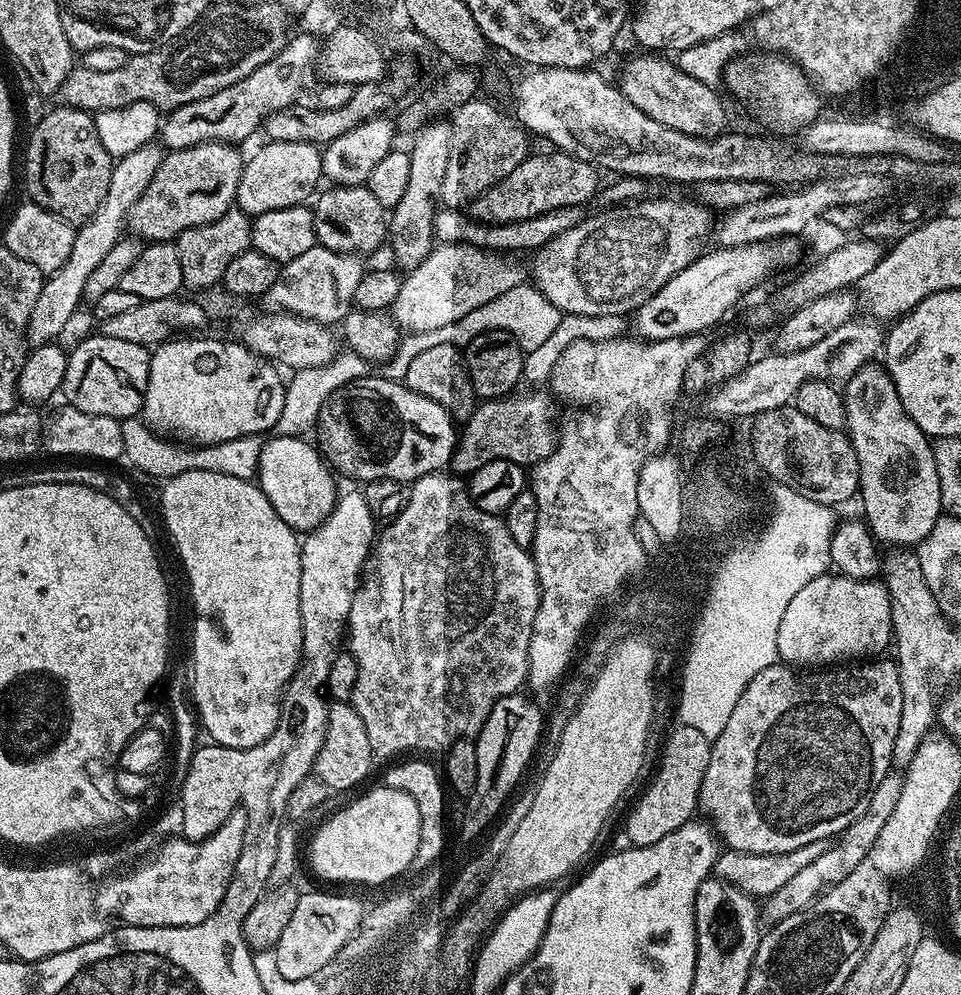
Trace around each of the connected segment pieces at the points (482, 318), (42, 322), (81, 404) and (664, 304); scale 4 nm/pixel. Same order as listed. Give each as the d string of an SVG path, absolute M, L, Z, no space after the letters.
M525 282L514 286L514 290L506 290L506 294L498 294L498 298L486 302L486 306L478 306L476 312L471 312L466 318L452 322L446 327L403 335L401 344L391 359L381 365L380 374L387 380L403 381L410 368L410 363L414 362L419 354L425 350L430 350L433 346L452 344L454 342L453 337L448 335L454 334L456 331L464 335L464 338L471 338L490 328L506 330L520 343L525 353L530 350L538 350L538 346L542 346L542 342L546 342L546 338L550 338L550 334L554 334L554 330L558 330L561 315L558 306L554 306L554 302L550 302L550 298L543 296L531 283Z
M153 142L134 150L134 154L119 157L113 163L109 190L106 191L103 202L97 208L97 212L77 229L73 249L70 250L65 266L45 279L28 324L26 342L29 347L35 349L59 339L64 323L72 314L79 311L84 300L87 279L125 233L129 211L133 208L134 202L142 198L146 186L150 186L165 155L165 149L159 143Z
M93 334L67 355L62 396L69 405L86 414L108 415L118 421L139 417L143 413L152 361L152 352L145 345Z
M777 236L775 240L763 240L754 242L746 246L734 246L733 248L713 247L713 252L705 251L697 255L690 266L686 266L650 302L643 304L636 309L634 319L636 319L635 335L639 339L646 340L665 340L666 338L678 338L679 336L694 336L707 333L707 328L712 328L747 292L752 292L775 268L788 268L791 264L796 264L800 260L802 245L795 236Z

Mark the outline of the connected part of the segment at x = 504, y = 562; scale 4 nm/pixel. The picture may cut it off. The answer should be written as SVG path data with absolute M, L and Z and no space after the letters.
M443 471L431 472L411 481L410 502L406 502L406 510L402 510L402 514L398 514L391 524L383 525L376 543L372 545L372 552L360 574L360 585L354 594L354 606L350 606L346 629L347 651L358 662L358 682L354 682L350 703L358 718L362 718L362 726L366 726L366 738L370 738L373 753L377 757L392 756L395 752L408 752L411 748L417 748L420 754L443 753L455 740L472 738L480 733L493 706L502 698L517 695L523 689L520 687L525 687L530 634L534 630L539 605L540 583L531 551L518 546L518 542L510 538L510 530L497 513L482 510L472 501L467 483L461 477Z

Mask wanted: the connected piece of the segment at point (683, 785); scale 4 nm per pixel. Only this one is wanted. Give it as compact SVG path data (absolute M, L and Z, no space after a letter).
M680 724L668 736L664 744L664 753L660 756L660 769L656 777L648 784L648 789L640 796L640 801L632 808L628 821L622 828L629 832L633 848L654 846L654 842L674 834L678 826L697 815L702 790L702 778L706 778L706 768L710 766L712 741L698 730Z

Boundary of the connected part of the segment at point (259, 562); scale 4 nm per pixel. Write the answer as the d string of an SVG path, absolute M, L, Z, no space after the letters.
M189 467L163 485L164 493L160 496L160 508L164 511L164 524L176 543L176 552L184 563L184 572L188 575L188 584L192 587L192 608L196 611L196 621L192 624L192 684L190 680L190 700L194 705L195 715L201 729L208 731L207 739L214 744L227 748L249 748L266 742L280 721L280 698L290 678L300 665L302 654L302 614L298 606L298 586L300 585L300 546L297 533L270 506L266 494L259 483L230 474L211 472L210 470Z

